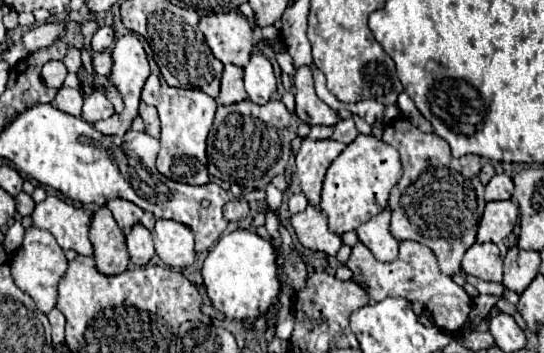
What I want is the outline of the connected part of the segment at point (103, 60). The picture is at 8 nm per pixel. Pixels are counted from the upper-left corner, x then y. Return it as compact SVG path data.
M109 51L93 53L93 71L97 75L109 75L111 73L111 55L109 55Z

